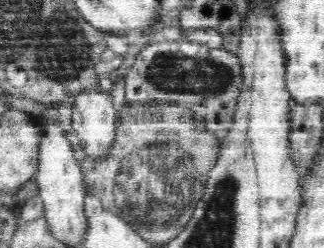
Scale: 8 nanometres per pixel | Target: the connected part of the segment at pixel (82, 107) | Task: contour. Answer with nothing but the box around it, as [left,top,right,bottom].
[70,87,118,165]

